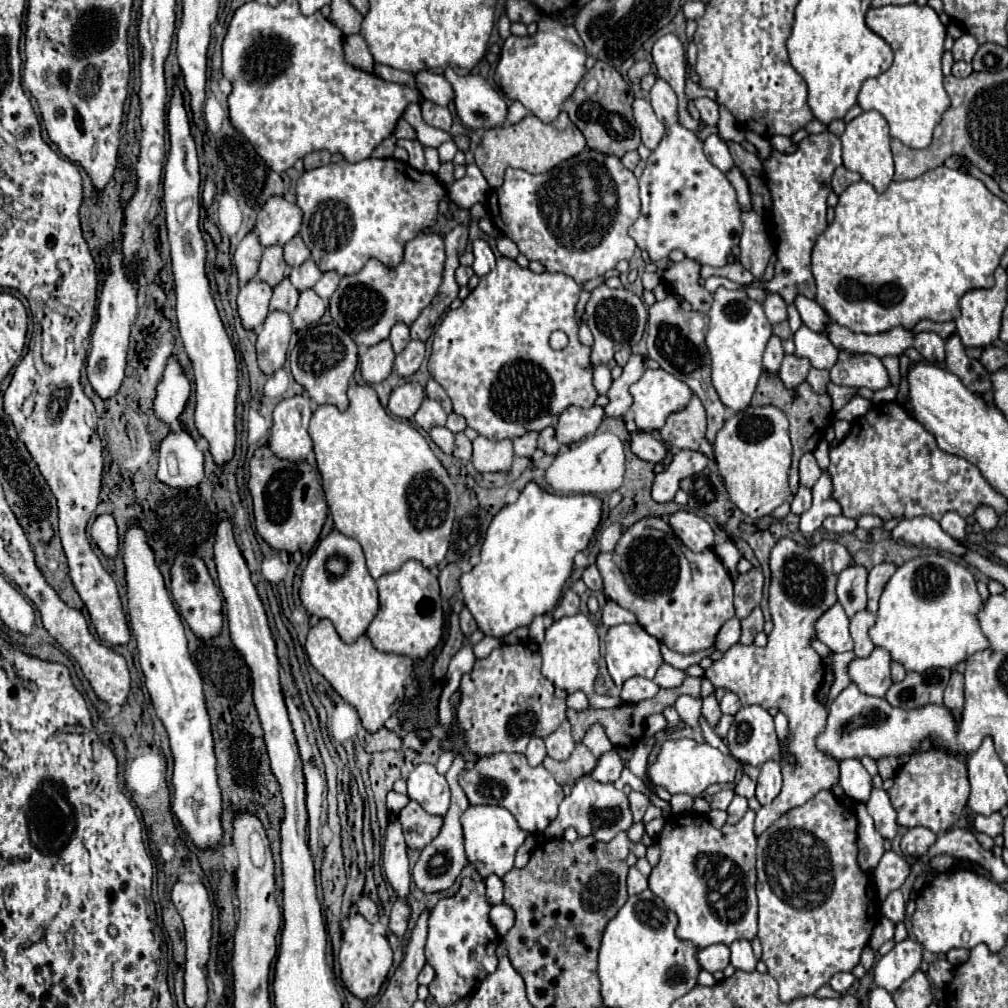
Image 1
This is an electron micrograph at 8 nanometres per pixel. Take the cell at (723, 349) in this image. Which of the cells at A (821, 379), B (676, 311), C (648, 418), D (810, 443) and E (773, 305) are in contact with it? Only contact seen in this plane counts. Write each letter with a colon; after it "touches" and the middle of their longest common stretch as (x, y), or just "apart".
A: apart
B: touches (711, 366)
C: apart
D: touches (756, 387)
E: touches (766, 315)

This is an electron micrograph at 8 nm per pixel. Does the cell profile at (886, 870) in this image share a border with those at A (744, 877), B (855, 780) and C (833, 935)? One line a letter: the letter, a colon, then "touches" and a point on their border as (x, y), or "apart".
A: apart
B: apart
C: touches (874, 888)

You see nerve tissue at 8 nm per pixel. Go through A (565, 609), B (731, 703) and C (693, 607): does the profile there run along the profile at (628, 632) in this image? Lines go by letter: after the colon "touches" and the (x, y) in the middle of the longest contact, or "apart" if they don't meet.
A: apart
B: apart
C: touches (647, 631)

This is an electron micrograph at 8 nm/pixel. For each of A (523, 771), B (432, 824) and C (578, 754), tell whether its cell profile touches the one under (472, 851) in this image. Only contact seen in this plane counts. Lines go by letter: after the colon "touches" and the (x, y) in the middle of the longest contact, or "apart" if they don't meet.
A: touches (508, 811)
B: apart
C: apart

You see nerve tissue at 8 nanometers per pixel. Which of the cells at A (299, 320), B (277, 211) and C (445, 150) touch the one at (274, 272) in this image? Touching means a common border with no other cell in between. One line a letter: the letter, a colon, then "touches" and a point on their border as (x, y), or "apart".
A: apart
B: touches (274, 245)
C: apart

